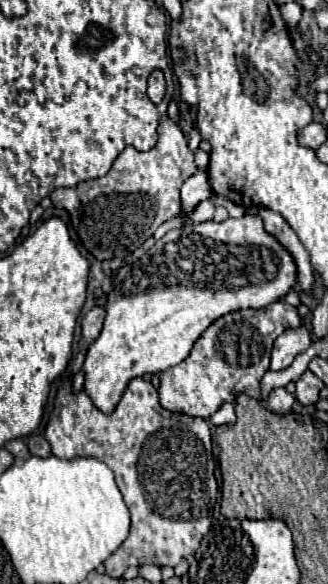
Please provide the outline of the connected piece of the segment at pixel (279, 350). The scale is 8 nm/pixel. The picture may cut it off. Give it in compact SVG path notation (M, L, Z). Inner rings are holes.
M301 324L299 328L285 330L273 346L271 354L271 370L283 370L287 368L293 358L301 352L305 352L311 346L311 332Z

